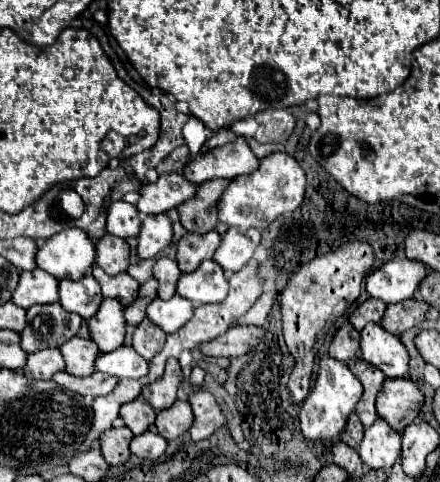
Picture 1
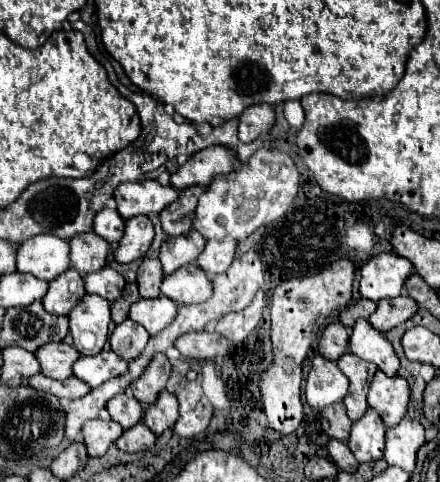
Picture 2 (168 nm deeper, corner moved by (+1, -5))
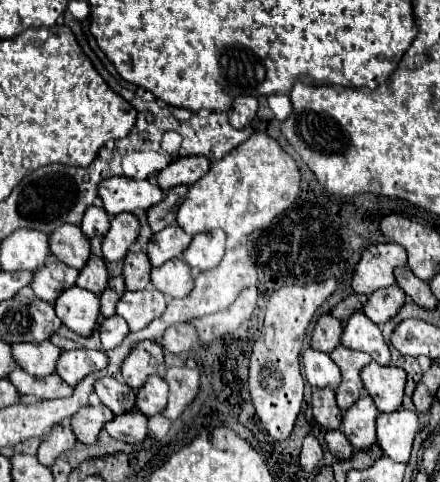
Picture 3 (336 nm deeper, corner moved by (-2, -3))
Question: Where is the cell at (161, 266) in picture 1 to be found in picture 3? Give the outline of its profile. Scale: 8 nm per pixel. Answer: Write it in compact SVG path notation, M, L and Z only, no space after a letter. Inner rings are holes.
M131 250L125 256L125 266L123 266L123 276L127 290L143 290L149 286L149 274L151 274L151 262L145 252Z

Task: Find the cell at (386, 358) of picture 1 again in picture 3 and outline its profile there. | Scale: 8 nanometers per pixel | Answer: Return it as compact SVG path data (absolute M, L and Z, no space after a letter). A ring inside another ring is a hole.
M363 312L353 314L353 318L347 320L341 344L351 350L361 350L371 354L375 362L381 366L387 366L391 362L391 350L379 330L377 324L373 324Z

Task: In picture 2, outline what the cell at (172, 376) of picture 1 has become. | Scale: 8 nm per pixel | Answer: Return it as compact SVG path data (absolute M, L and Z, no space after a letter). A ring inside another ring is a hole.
M154 354L150 364L144 370L146 372L142 372L140 378L130 384L130 388L132 388L132 394L146 406L156 400L160 390L166 388L166 380L170 378L172 366L164 354Z

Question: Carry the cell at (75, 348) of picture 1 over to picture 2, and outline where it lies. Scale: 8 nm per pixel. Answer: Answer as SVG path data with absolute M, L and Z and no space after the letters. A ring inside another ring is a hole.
M50 342L44 344L34 352L42 374L54 380L66 380L70 378L70 364L80 356L74 346L68 346L64 342Z

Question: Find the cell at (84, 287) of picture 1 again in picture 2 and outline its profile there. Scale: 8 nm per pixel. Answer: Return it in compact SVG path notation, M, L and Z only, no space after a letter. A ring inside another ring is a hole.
M68 268L48 282L48 292L42 298L42 304L50 314L68 314L70 308L74 308L74 304L78 304L78 298L82 298L84 294L86 290L82 276L74 268Z

